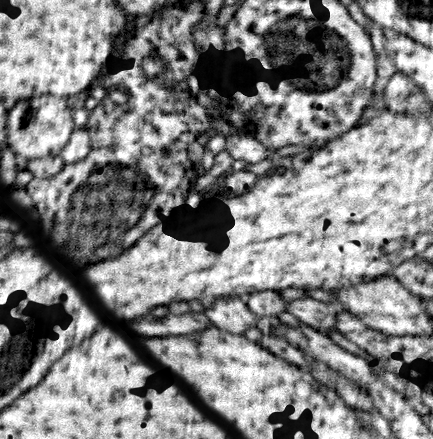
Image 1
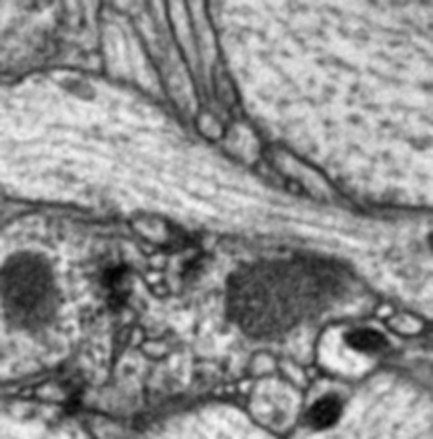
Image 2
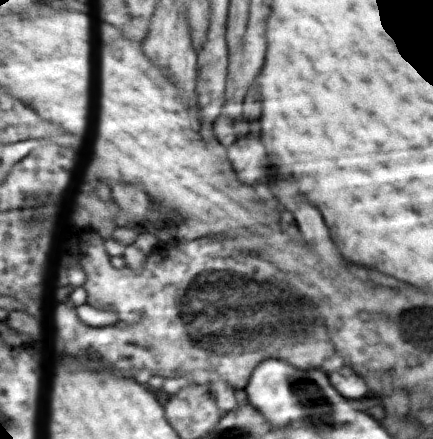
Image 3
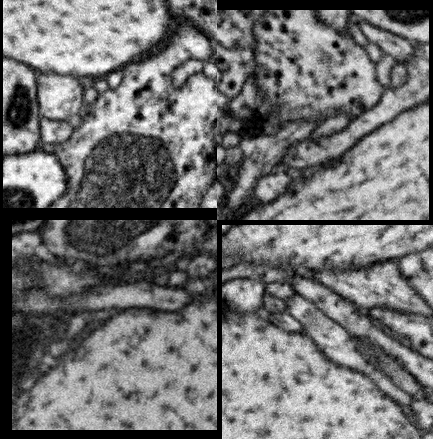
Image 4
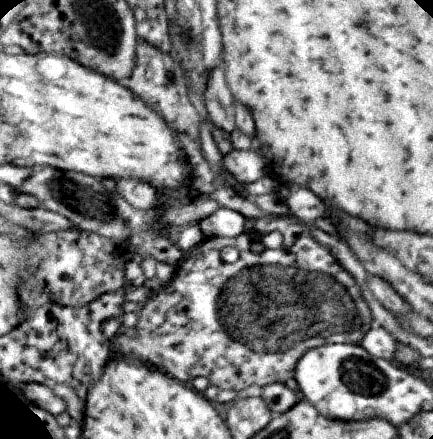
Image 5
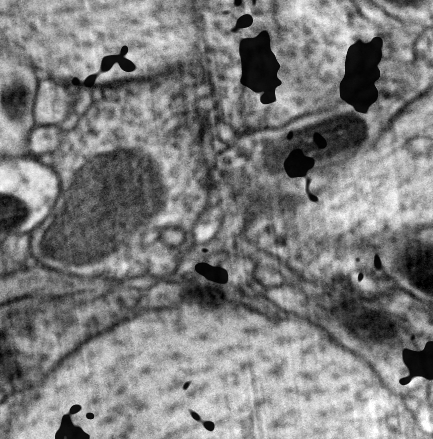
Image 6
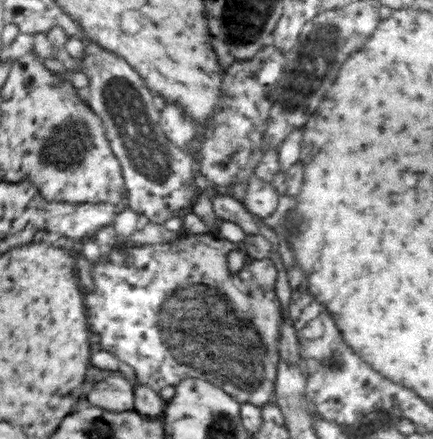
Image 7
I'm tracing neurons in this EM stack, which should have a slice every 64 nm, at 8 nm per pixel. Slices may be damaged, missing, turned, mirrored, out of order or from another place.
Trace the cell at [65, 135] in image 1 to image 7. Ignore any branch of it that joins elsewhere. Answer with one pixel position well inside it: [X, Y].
[114, 392]

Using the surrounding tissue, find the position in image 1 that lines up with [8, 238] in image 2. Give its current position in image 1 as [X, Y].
[362, 79]

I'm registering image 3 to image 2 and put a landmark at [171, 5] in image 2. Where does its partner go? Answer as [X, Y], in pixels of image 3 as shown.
[235, 3]

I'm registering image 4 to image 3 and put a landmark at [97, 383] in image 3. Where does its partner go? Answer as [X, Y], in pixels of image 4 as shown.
[128, 39]

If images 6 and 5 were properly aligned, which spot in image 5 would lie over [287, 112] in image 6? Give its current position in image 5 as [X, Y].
[90, 244]

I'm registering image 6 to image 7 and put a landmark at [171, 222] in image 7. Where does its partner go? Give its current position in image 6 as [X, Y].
[217, 174]

